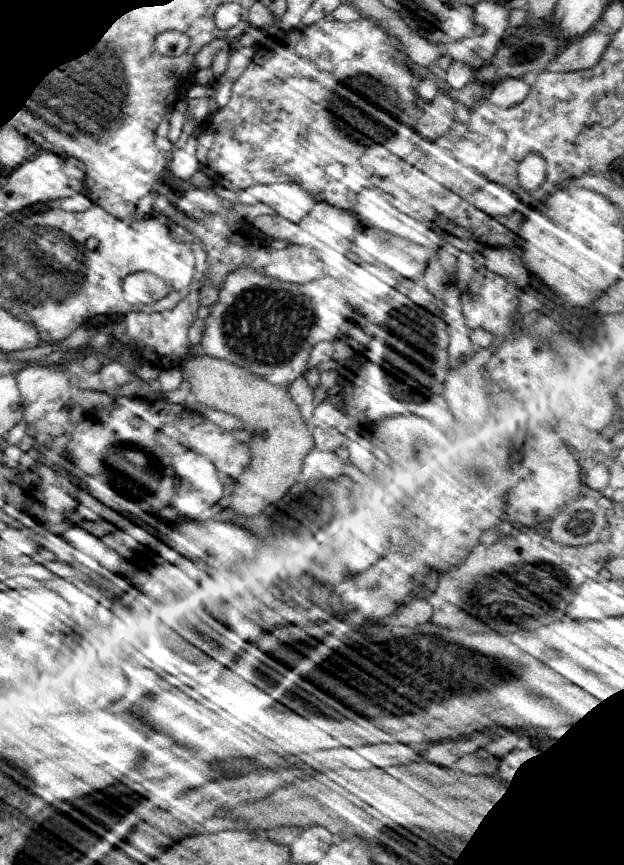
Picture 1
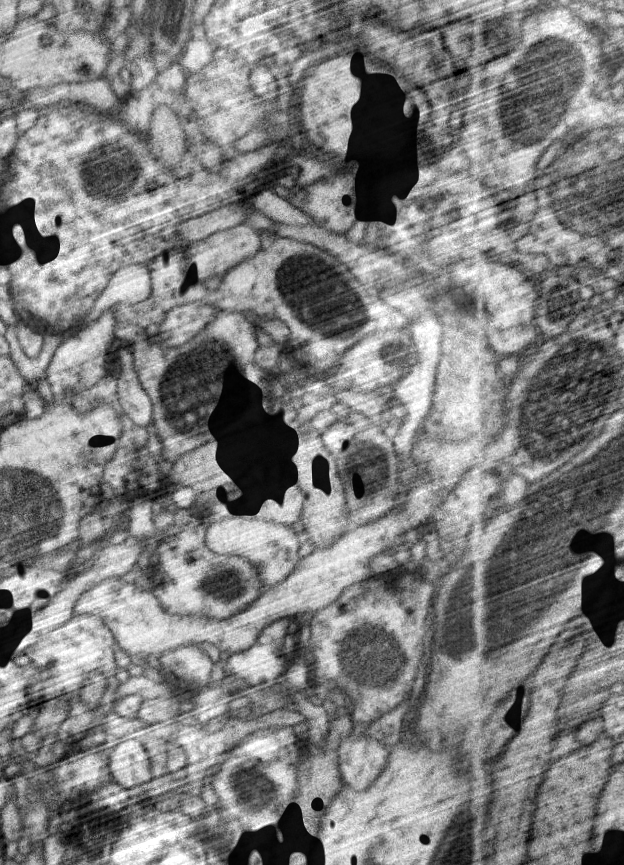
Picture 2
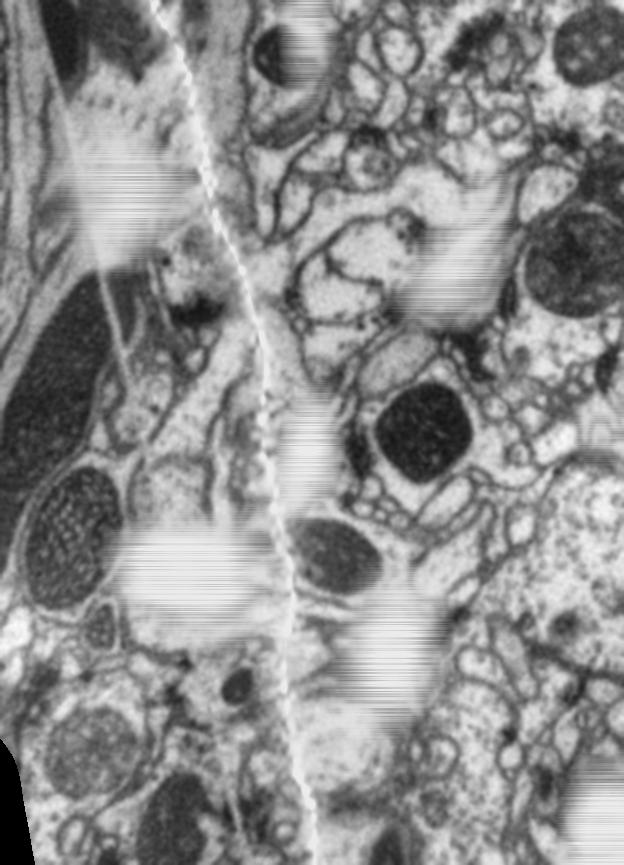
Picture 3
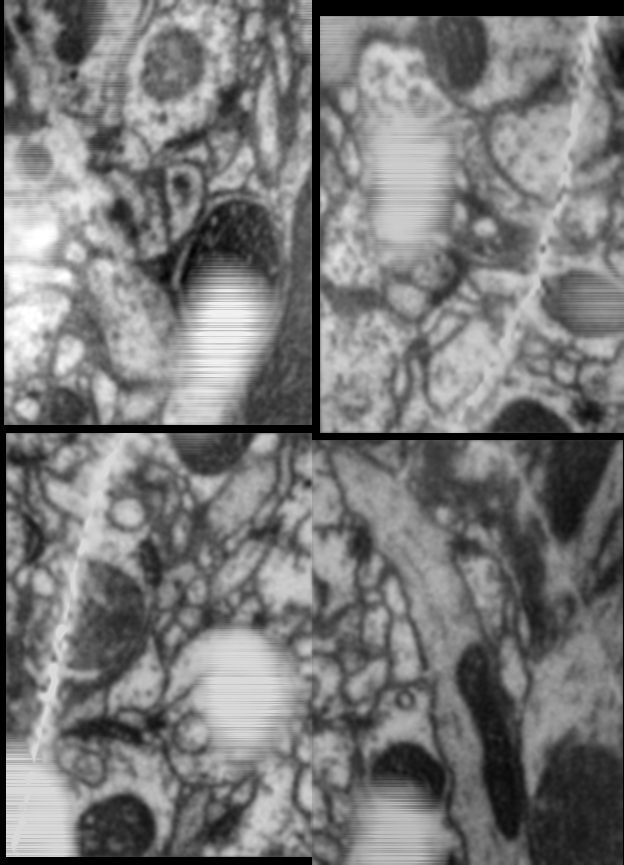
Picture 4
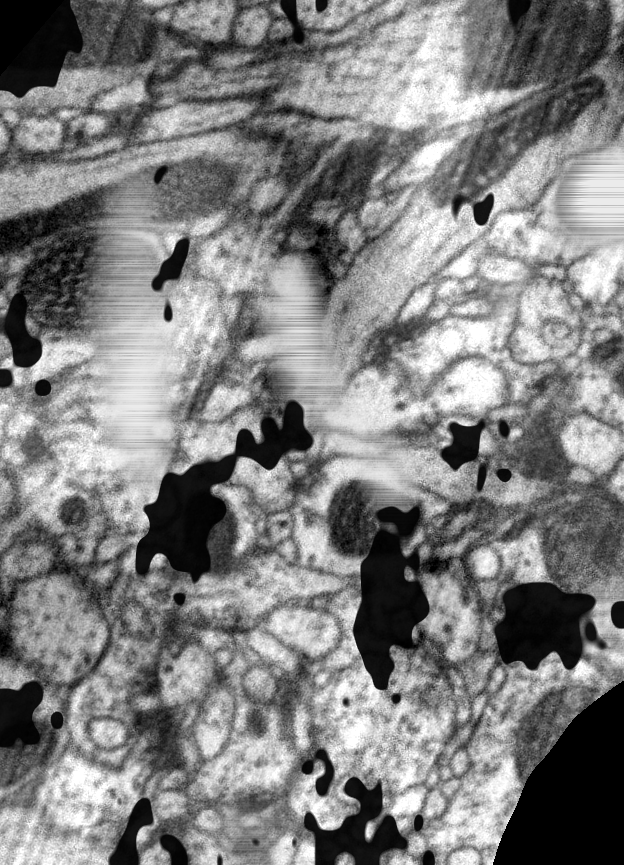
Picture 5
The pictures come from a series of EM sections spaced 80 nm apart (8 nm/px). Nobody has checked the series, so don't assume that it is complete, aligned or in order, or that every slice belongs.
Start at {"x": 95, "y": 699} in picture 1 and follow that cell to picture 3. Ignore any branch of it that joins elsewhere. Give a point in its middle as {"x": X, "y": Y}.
{"x": 180, "y": 155}

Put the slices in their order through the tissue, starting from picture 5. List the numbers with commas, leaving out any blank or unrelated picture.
5, 4, 3, 2, 1

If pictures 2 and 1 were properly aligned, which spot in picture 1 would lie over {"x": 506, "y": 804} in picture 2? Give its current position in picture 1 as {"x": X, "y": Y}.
{"x": 173, "y": 821}

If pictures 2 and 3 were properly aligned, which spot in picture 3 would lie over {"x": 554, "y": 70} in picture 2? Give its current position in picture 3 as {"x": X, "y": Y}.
{"x": 166, "y": 855}

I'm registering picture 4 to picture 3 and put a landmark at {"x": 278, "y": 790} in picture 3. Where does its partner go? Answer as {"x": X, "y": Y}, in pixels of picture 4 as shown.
{"x": 605, "y": 88}

